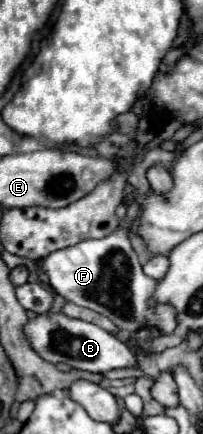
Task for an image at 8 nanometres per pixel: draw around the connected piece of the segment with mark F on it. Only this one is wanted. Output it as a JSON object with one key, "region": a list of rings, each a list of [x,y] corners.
{"region":[[[130,198],[128,216],[124,222],[120,222],[120,228],[116,228],[112,236],[106,236],[100,240],[84,240],[76,246],[56,250],[40,258],[36,266],[48,276],[50,288],[56,294],[60,294],[66,302],[72,302],[108,316],[122,330],[136,332],[138,328],[154,326],[154,328],[160,328],[162,332],[172,332],[176,326],[174,308],[164,304],[156,304],[154,308],[148,308],[146,304],[158,282],[154,278],[148,278],[142,272],[138,256],[132,250],[132,244],[128,238],[128,228],[138,216],[138,210],[140,210],[140,204],[134,198]]]}

